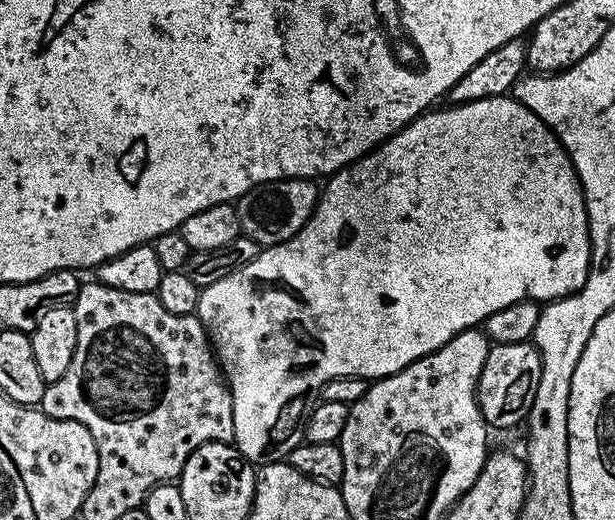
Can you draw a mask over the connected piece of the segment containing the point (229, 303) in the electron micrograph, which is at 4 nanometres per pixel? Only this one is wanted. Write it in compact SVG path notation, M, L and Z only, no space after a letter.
M512 94L444 106L418 114L417 118L386 143L380 143L362 159L348 163L340 171L334 171L328 176L326 183L329 184L320 192L313 215L307 225L295 233L295 237L258 250L257 256L250 263L235 269L235 273L227 273L227 277L215 281L215 285L201 288L195 314L205 326L205 334L209 337L233 398L235 429L232 442L237 452L250 463L257 465L266 458L264 455L269 451L269 434L292 399L308 391L316 392L327 381L340 375L359 375L366 381L394 375L419 357L447 345L451 337L480 328L485 319L491 317L491 313L499 313L499 309L507 309L507 305L562 299L564 295L578 291L587 281L593 250L589 240L585 194L577 170L569 160L563 144L557 140L556 133L535 113L531 113L531 109L514 99Z

